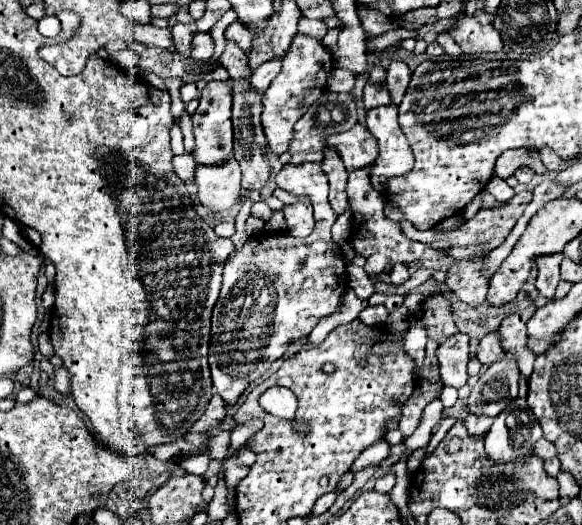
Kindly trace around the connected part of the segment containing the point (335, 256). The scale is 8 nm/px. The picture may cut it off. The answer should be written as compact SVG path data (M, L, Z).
M317 162L285 164L276 176L276 183L296 196L311 198L315 228L307 238L297 238L289 232L251 236L243 248L227 258L221 294L213 308L209 346L213 386L227 404L235 404L241 392L255 382L273 360L285 354L291 340L309 336L319 318L333 314L347 290L345 258L339 244L331 240L331 226L337 214L327 200L327 176L323 176Z

